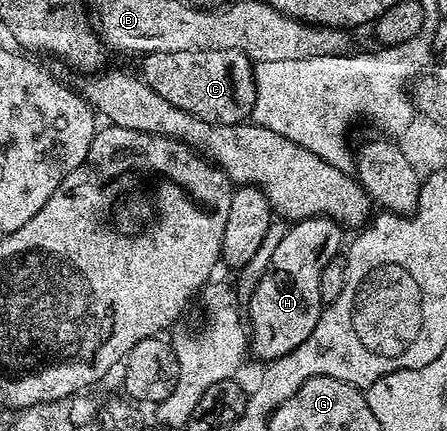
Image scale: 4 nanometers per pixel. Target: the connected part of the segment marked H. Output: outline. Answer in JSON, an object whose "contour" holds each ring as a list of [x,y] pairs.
{"contour":[[[328,216],[296,220],[288,227],[285,238],[277,245],[277,251],[270,259],[265,272],[261,274],[261,280],[257,282],[257,290],[253,290],[253,298],[245,306],[245,316],[249,321],[249,348],[253,354],[255,351],[257,359],[270,362],[281,358],[297,346],[301,346],[301,342],[305,342],[309,334],[313,334],[313,326],[317,326],[319,316],[325,307],[321,274],[325,266],[329,266],[329,262],[344,251],[343,235],[345,235],[343,225],[329,219]]]}

